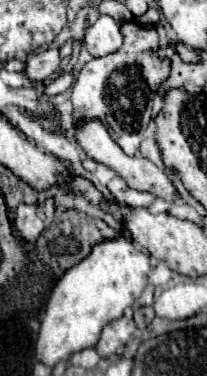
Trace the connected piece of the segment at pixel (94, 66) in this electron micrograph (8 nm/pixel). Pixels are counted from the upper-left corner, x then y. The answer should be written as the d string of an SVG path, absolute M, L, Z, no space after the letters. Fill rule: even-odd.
M128 21L122 27L124 45L116 53L88 61L72 85L72 117L74 123L84 123L100 115L110 137L126 155L134 155L140 147L142 133L148 125L154 97L160 85L170 75L170 59L158 57L158 33L154 27L144 27L138 21Z

